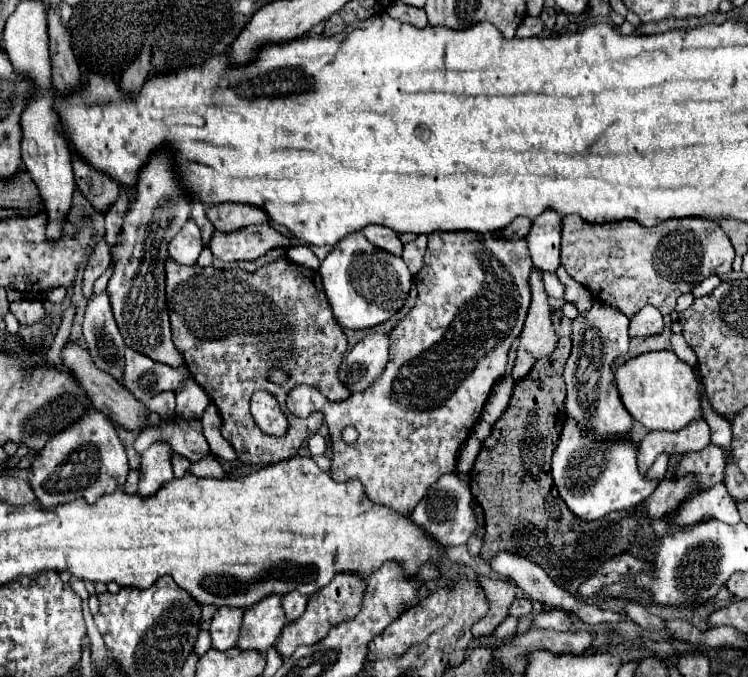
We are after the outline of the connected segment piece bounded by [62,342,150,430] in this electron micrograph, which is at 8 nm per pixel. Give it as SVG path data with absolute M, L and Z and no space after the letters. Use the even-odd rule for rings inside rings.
M66 342L66 346L62 348L62 360L64 360L64 366L80 380L80 384L88 392L94 408L100 410L102 414L106 414L114 424L118 424L126 430L144 430L148 426L150 410L146 410L146 406L142 402L138 402L126 388L122 388L116 380L112 380L110 374L96 368L96 364L92 362L92 358L86 350L82 350L74 342Z

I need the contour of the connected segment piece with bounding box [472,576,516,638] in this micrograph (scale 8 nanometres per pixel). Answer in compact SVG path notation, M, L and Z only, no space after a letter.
M480 576L480 586L484 588L484 594L488 596L488 614L478 620L472 626L472 636L490 636L490 632L494 632L494 628L508 616L508 606L516 596L516 588L512 582L508 580L492 580L492 578L484 578Z

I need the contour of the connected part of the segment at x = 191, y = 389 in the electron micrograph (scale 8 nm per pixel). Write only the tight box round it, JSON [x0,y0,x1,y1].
[176,378,210,418]

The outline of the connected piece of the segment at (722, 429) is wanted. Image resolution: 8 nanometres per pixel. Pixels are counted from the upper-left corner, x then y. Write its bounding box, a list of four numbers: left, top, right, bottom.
[700,388,732,450]

